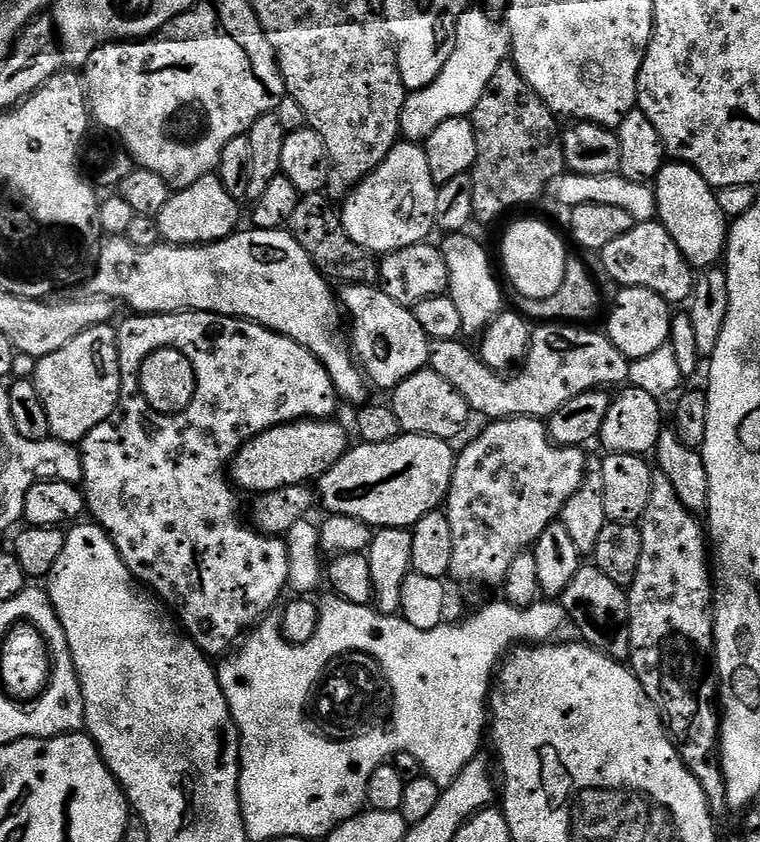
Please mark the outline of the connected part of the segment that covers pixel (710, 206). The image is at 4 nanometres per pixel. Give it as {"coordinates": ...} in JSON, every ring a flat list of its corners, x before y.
{"coordinates":[[666,162,656,176,654,191,659,223,663,224,666,230,670,230,670,238,674,238,674,242,678,242,678,250,682,250,686,262,696,270,719,265,726,256,730,220,729,217,722,214,722,206,718,206,717,189,711,188,706,182,706,178,702,178,702,174,698,174,698,170,694,170,689,164]]}

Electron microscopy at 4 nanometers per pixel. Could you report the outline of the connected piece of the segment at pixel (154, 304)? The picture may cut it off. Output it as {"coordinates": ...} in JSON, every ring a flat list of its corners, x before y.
{"coordinates":[[249,227,247,231,237,230,213,244,161,246,145,252,135,248,126,238,108,238,103,241,99,267,90,282,94,286,95,295,121,305,129,304,131,311,136,314,216,312,220,316,250,320,253,324,269,328,271,332,281,332,320,359,322,366,330,374,337,397,341,401,349,400,352,406,363,405,369,399,370,388,350,351,345,333,344,336,340,333,342,308,333,285,314,266,310,254,306,254,306,250,302,250,302,246,298,246,296,239,285,229,262,230]]}

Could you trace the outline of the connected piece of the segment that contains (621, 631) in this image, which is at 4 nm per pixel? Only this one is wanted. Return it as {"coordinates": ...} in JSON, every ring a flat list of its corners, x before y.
{"coordinates":[[581,566,578,574,566,586,562,597,564,610,569,621,576,623,580,631,579,639,591,648,598,649,612,660,627,661,630,656,628,647,628,594,619,588,602,570,595,566]]}

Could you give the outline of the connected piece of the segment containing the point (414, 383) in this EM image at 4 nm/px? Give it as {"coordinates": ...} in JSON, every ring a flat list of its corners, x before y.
{"coordinates":[[430,367,418,370,418,374,410,374,406,382,391,389,390,406,398,418,398,426,401,433,418,434,430,438,442,438,449,442,456,442,456,439,468,428,468,419,473,419,474,413,468,407,466,398,446,382,446,378,434,374]]}

